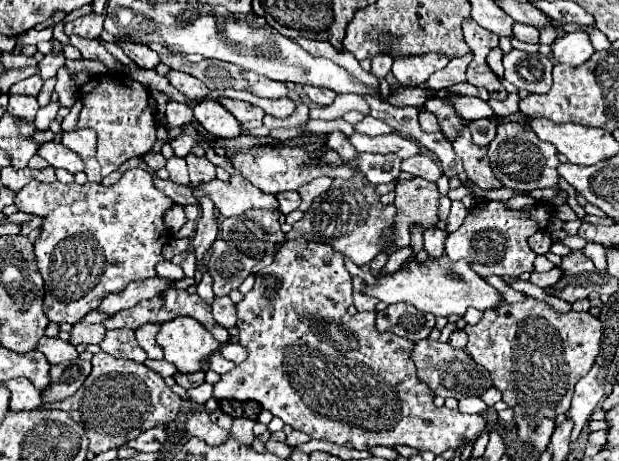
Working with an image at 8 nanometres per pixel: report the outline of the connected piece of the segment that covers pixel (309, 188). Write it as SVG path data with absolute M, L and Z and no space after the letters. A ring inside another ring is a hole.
M316 178L316 180L312 180L312 182L308 182L308 184L304 184L302 188L298 188L298 192L300 192L300 196L302 196L302 204L300 204L300 210L302 212L306 212L308 208L310 208L310 204L312 204L312 200L320 194L320 192L324 192L324 190L328 190L330 188L330 178Z

